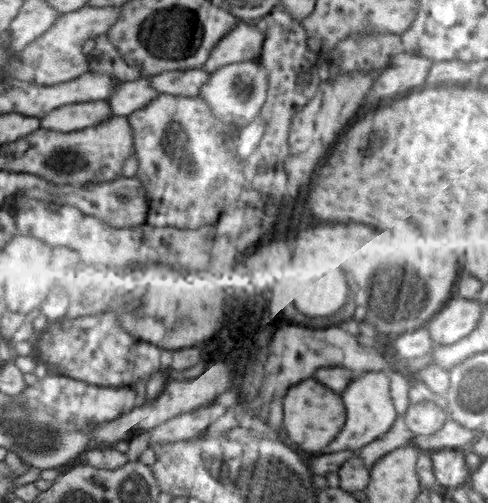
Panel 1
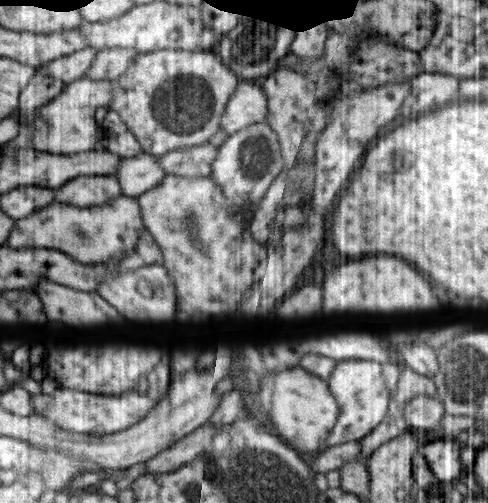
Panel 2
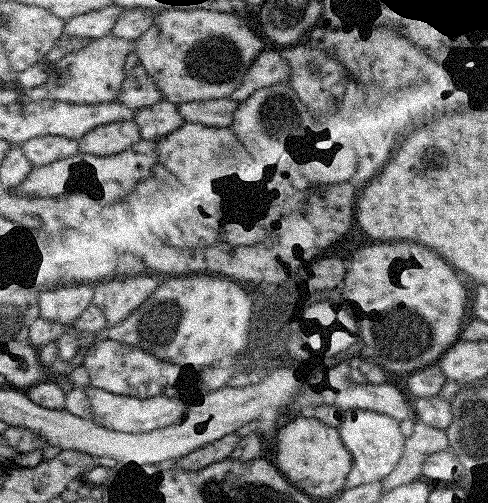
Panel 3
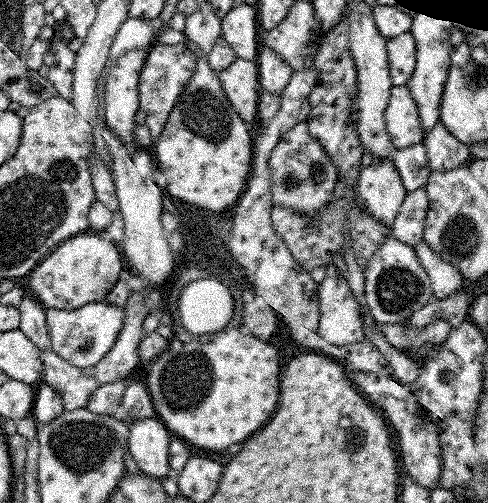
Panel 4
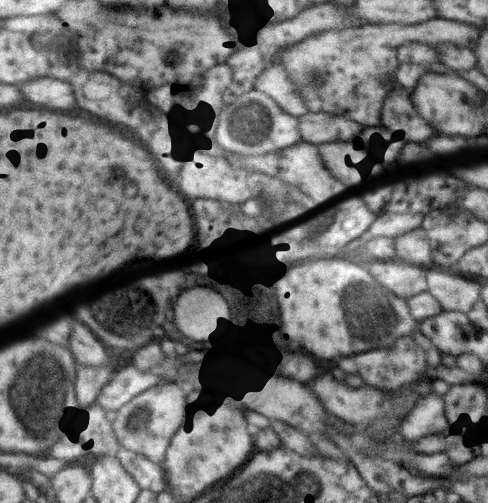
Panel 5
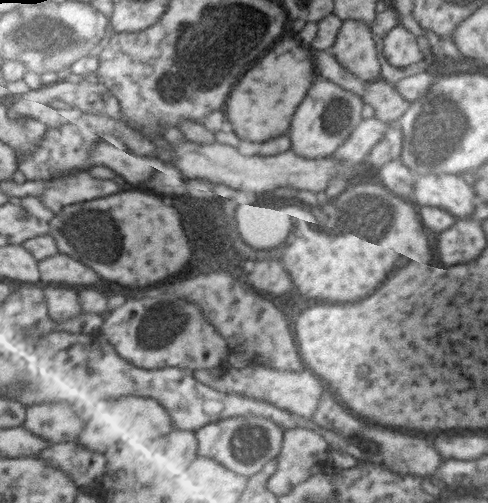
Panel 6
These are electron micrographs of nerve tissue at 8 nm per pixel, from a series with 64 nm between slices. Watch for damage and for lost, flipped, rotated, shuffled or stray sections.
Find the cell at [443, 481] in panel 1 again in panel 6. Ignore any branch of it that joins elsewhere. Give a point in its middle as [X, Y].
[401, 48]

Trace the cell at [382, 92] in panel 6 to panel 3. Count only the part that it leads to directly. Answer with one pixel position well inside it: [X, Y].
[416, 449]

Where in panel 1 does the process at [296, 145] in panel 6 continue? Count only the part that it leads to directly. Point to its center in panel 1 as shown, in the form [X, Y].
[370, 414]

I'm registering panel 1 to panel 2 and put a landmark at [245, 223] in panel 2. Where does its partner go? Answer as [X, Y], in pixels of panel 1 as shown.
[229, 143]

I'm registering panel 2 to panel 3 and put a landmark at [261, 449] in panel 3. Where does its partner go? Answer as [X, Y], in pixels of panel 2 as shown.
[249, 403]

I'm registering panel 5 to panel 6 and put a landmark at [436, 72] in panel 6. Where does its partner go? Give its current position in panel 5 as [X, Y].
[37, 457]

